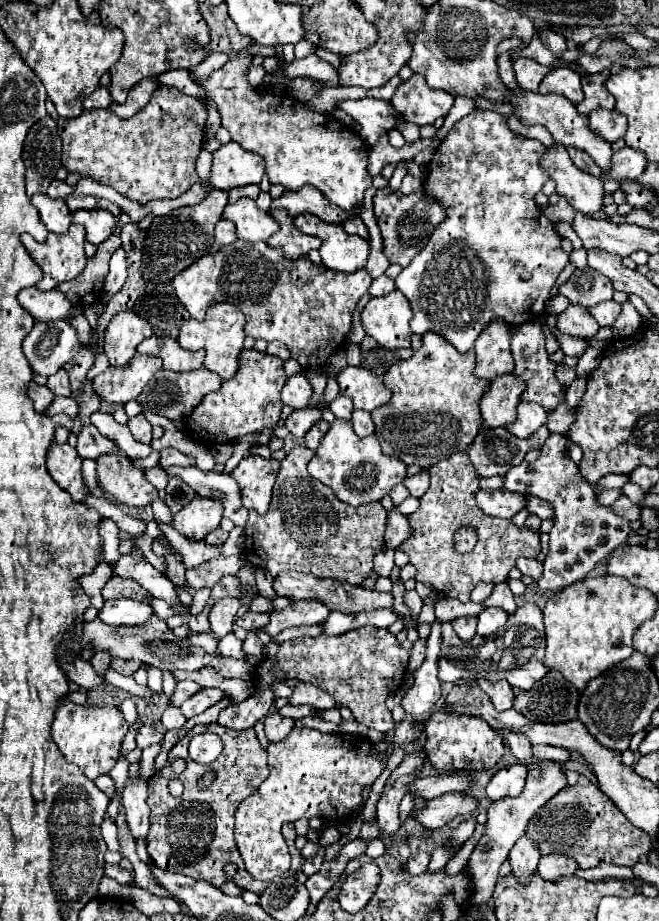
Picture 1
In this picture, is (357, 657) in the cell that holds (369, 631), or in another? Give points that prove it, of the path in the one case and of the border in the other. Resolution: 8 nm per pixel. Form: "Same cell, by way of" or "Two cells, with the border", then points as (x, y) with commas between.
Same cell, by way of (362, 644)

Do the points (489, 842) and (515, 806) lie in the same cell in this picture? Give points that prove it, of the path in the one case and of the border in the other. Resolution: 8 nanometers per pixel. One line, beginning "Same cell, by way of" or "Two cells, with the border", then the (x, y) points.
Same cell, by way of (512, 820)

